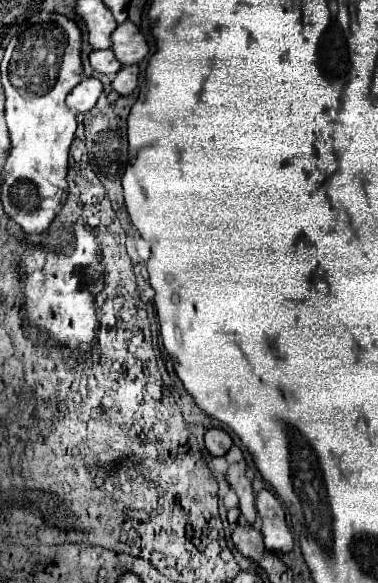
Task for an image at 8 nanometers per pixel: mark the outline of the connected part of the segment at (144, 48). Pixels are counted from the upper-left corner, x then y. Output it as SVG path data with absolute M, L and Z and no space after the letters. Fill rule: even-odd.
M131 21L119 25L113 33L113 53L121 61L121 65L135 65L141 63L149 53L147 37L143 35L141 27Z

